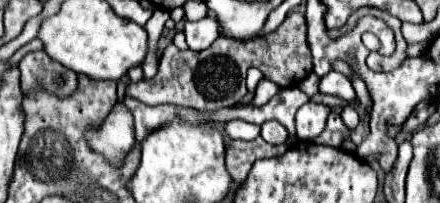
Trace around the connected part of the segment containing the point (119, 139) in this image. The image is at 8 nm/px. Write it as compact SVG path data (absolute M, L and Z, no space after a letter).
M117 104L103 120L101 128L97 132L89 132L87 136L93 150L101 152L111 164L121 164L123 156L135 144L133 116L127 112L125 106Z

